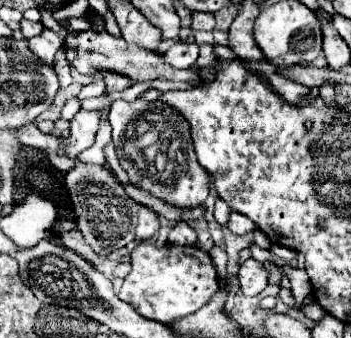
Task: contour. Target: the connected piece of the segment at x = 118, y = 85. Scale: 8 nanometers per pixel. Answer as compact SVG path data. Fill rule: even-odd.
M105 71L103 77L105 77L107 91L123 91L123 89L133 85L133 81L125 79L125 75L117 75L117 73L111 73L111 71Z

